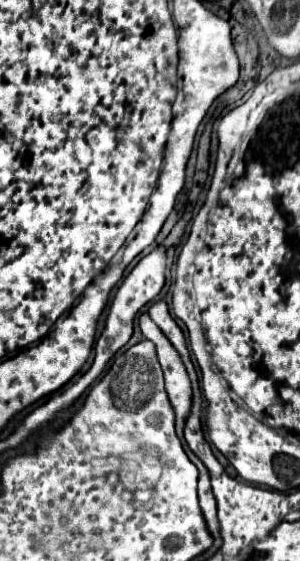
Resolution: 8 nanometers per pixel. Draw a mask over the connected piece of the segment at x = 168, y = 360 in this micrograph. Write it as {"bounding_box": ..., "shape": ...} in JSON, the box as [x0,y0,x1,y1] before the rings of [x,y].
{"bounding_box":[139,314,191,448],"shape":[[[141,314],[139,326],[141,326],[143,336],[157,346],[159,364],[161,364],[163,374],[165,374],[165,390],[169,394],[169,400],[171,400],[173,408],[175,408],[177,436],[183,442],[183,448],[187,448],[185,438],[183,438],[183,426],[185,426],[185,418],[191,410],[191,382],[189,382],[189,376],[185,372],[181,356],[177,354],[173,344],[165,338],[165,334],[161,334],[161,328],[157,328],[157,324],[149,318],[149,314]]]}

